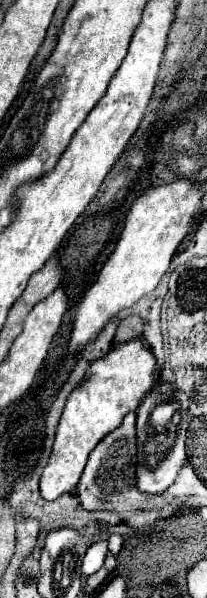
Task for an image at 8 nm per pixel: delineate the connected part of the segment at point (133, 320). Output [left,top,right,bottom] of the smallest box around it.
[114,315,144,343]

